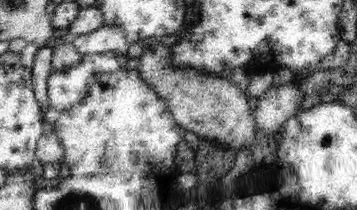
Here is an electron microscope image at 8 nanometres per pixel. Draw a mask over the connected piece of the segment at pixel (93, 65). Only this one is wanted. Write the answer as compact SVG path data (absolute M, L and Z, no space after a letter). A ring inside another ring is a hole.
M105 52L82 56L77 65L60 72L50 72L47 80L48 100L53 112L67 111L79 103L100 75L113 73L118 68L121 68L121 63L117 61L115 52Z

